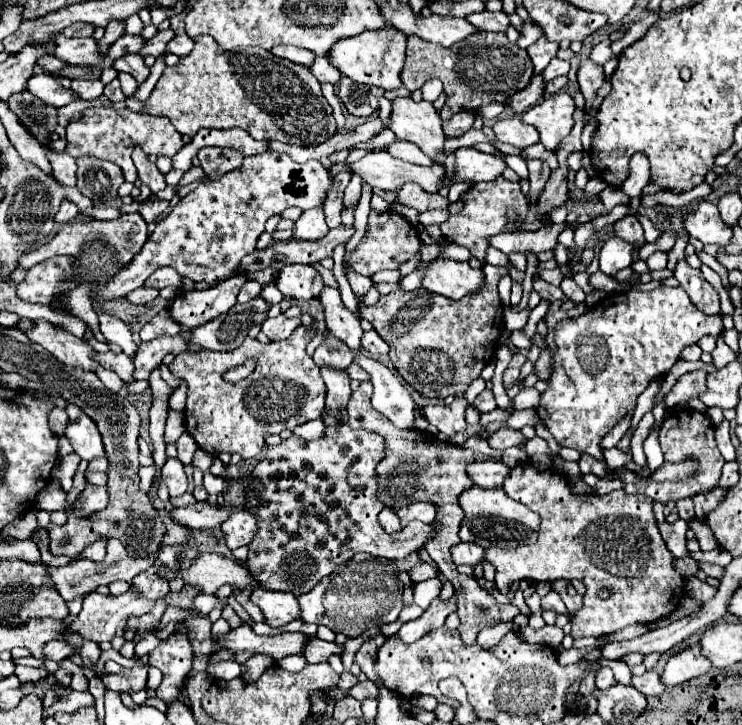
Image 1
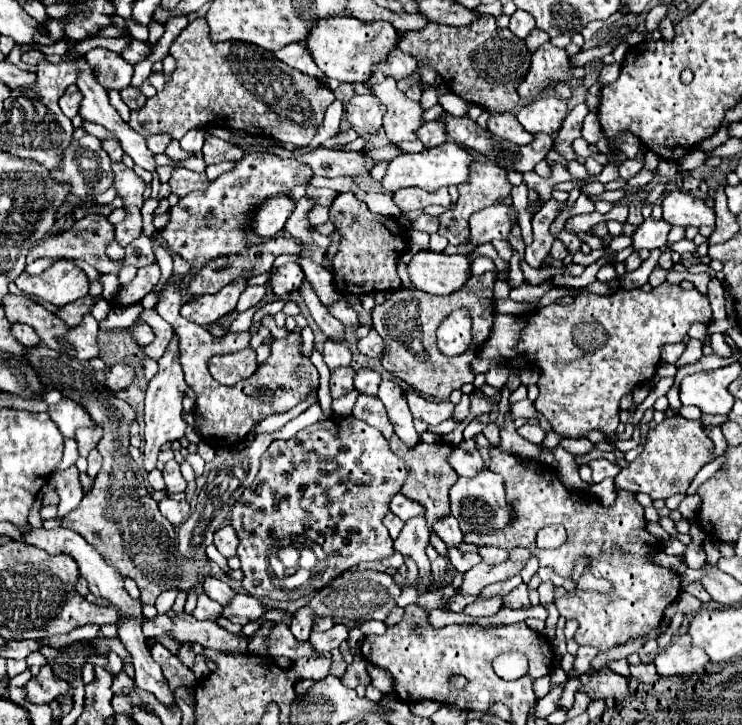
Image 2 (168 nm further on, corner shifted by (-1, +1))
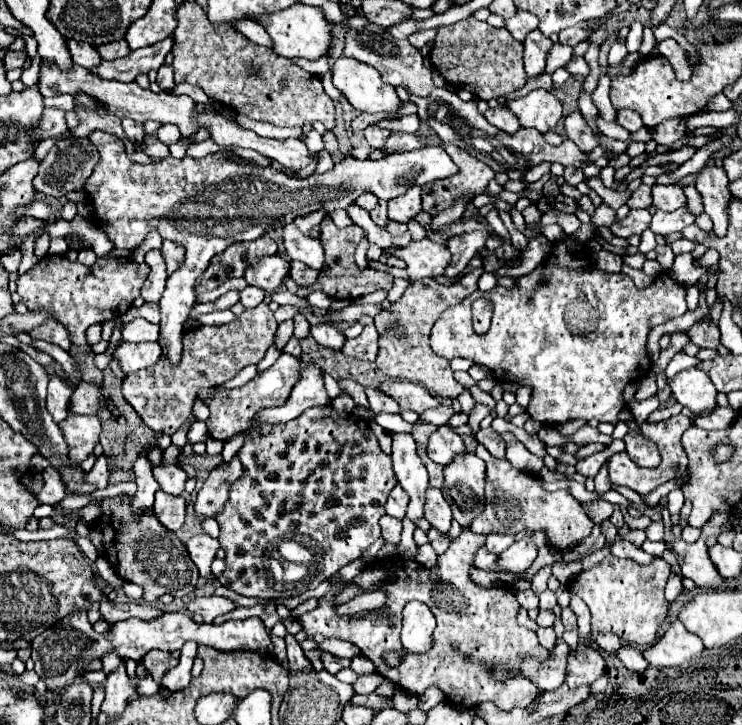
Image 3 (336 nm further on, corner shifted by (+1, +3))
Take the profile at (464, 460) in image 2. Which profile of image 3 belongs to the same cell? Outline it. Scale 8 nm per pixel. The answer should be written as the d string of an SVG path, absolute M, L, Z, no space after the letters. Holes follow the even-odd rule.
M446 424L438 426L436 432L432 432L428 438L426 452L428 452L430 460L436 464L442 464L442 466L450 464L450 460L454 460L454 456L458 456L458 452L462 452L462 450L464 450L462 438Z

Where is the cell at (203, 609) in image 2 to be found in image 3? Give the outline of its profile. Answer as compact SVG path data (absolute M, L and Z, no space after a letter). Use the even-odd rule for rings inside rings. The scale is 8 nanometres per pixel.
M198 534L198 536L192 536L184 546L186 546L192 562L198 566L200 576L208 579L206 585L211 585L214 580L209 577L210 568L208 566L212 564L212 560L216 556L216 550L220 548L220 542L206 536L206 534Z

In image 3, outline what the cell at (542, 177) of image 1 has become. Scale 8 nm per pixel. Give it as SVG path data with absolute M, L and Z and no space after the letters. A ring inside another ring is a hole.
M576 110L570 116L566 116L564 120L564 128L566 128L566 136L582 150L582 152L592 152L600 142L598 142L598 134L588 128L586 120L582 118L582 114Z

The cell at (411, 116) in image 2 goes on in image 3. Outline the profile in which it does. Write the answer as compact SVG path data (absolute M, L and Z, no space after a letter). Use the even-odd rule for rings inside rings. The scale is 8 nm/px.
M338 58L332 64L332 84L346 96L358 112L396 112L400 100L388 84L382 84L376 68L370 68L352 58Z

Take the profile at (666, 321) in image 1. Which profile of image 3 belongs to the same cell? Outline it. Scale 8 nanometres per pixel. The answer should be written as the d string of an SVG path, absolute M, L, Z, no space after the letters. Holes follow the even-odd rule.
M580 224L580 228L572 236L564 234L560 242L554 242L544 264L540 264L534 272L516 278L516 284L512 288L494 286L490 292L486 292L486 298L490 298L494 304L492 326L486 334L476 334L470 322L470 304L478 296L484 296L484 292L476 290L474 296L468 296L466 300L462 300L462 304L456 304L442 312L432 328L432 350L448 360L456 356L470 358L476 364L488 368L496 380L500 374L502 380L530 386L532 394L526 410L530 418L540 424L558 426L574 418L596 418L598 422L618 424L618 412L624 408L622 392L626 384L642 378L650 370L650 358L646 356L646 336L650 332L648 320L656 312L664 312L670 318L684 314L688 310L686 288L672 280L668 272L660 272L650 286L640 290L634 286L632 278L622 272L610 274L598 270L596 266L592 266L594 262L588 254L576 252L576 248L586 248L594 234L596 230L592 224Z

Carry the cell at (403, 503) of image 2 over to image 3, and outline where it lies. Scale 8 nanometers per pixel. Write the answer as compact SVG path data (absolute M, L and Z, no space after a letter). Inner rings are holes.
M396 484L396 486L392 488L388 500L386 500L386 514L402 520L404 514L406 514L406 506L408 506L408 502L410 502L408 494L402 490L400 484Z

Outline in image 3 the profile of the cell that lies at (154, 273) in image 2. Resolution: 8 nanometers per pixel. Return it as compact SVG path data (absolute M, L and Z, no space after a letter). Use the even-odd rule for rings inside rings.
M46 254L16 282L16 292L30 312L48 312L60 322L74 346L86 346L86 328L98 322L116 320L126 314L132 302L140 296L140 288L150 274L146 262L136 264L126 258L98 258L92 266L84 266L78 260L72 262L66 256Z

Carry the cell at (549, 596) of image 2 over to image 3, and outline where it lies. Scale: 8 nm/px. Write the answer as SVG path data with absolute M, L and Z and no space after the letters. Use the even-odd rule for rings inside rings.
M544 566L544 568L540 568L540 570L534 574L534 578L532 578L532 590L534 590L536 594L542 594L542 592L546 590L546 582L548 582L550 574L552 574L552 566Z

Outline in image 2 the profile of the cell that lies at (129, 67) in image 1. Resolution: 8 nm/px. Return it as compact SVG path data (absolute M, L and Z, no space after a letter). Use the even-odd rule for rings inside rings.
M94 48L86 54L86 60L100 70L98 72L98 82L106 90L110 90L110 88L122 90L122 88L130 86L134 68L120 54L104 50L104 48Z

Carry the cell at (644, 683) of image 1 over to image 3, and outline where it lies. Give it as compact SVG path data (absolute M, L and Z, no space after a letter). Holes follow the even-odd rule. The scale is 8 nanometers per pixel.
M624 644L616 654L618 654L618 658L624 662L624 666L626 666L628 670L632 670L632 672L644 672L646 666L648 666L648 662L644 660L642 652L640 652L638 648L628 646L628 644Z

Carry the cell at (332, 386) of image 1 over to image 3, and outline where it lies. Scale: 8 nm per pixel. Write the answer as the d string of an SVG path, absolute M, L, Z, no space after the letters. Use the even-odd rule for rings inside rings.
M316 324L316 326L310 326L310 334L312 338L322 344L322 346L330 346L334 350L340 350L342 344L344 344L344 336L338 328L334 328L332 324Z

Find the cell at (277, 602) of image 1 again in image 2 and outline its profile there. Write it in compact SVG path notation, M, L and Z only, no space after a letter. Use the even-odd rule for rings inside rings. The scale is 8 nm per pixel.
M236 594L230 604L222 610L222 616L230 618L232 622L238 624L248 624L248 622L256 622L264 612L266 612L266 604L262 604L256 596L250 594Z

